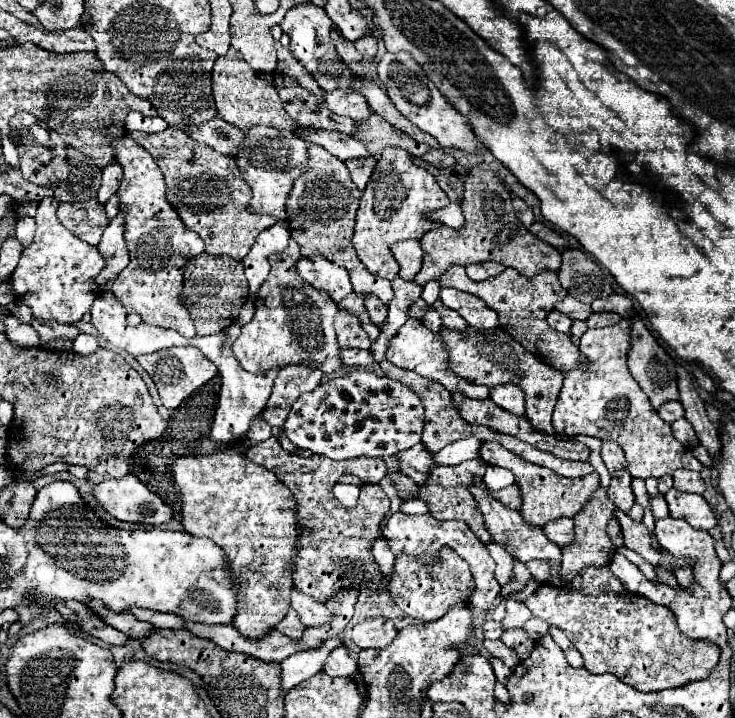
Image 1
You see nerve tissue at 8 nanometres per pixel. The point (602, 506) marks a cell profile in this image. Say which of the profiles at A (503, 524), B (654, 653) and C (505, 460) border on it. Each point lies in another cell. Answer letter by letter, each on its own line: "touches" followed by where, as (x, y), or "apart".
A: touches (561, 567)
B: touches (579, 573)
C: touches (586, 502)

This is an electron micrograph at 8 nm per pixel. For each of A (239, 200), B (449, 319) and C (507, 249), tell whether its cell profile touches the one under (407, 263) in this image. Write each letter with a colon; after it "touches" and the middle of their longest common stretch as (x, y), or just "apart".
A: apart
B: apart
C: touches (421, 259)

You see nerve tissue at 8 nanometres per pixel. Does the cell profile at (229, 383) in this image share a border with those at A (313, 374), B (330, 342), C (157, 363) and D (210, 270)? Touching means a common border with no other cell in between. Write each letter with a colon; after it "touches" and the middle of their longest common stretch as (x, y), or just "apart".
A: touches (271, 391)
B: touches (245, 368)
C: touches (207, 357)
D: touches (209, 334)

